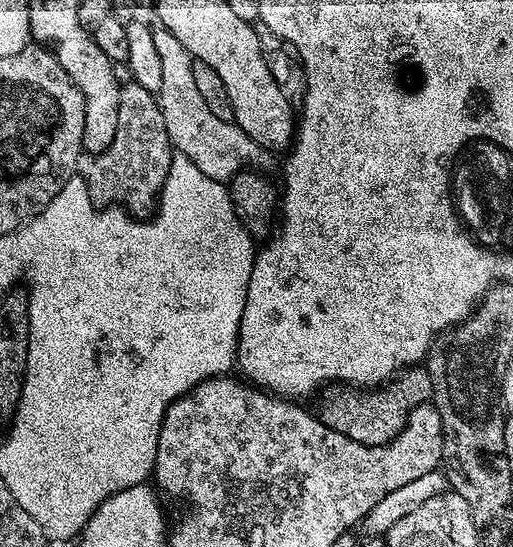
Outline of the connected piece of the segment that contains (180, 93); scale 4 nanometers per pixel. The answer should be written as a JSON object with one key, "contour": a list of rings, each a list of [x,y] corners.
{"contour":[[[161,27],[152,28],[152,40],[156,43],[156,51],[160,54],[160,64],[163,80],[160,82],[160,91],[157,93],[158,106],[164,115],[164,127],[170,136],[171,146],[177,152],[192,159],[204,175],[223,183],[229,182],[237,173],[249,170],[251,167],[266,167],[271,154],[257,145],[245,131],[234,124],[212,115],[208,103],[204,103],[196,88],[192,67],[194,56],[172,35],[172,31]]]}

